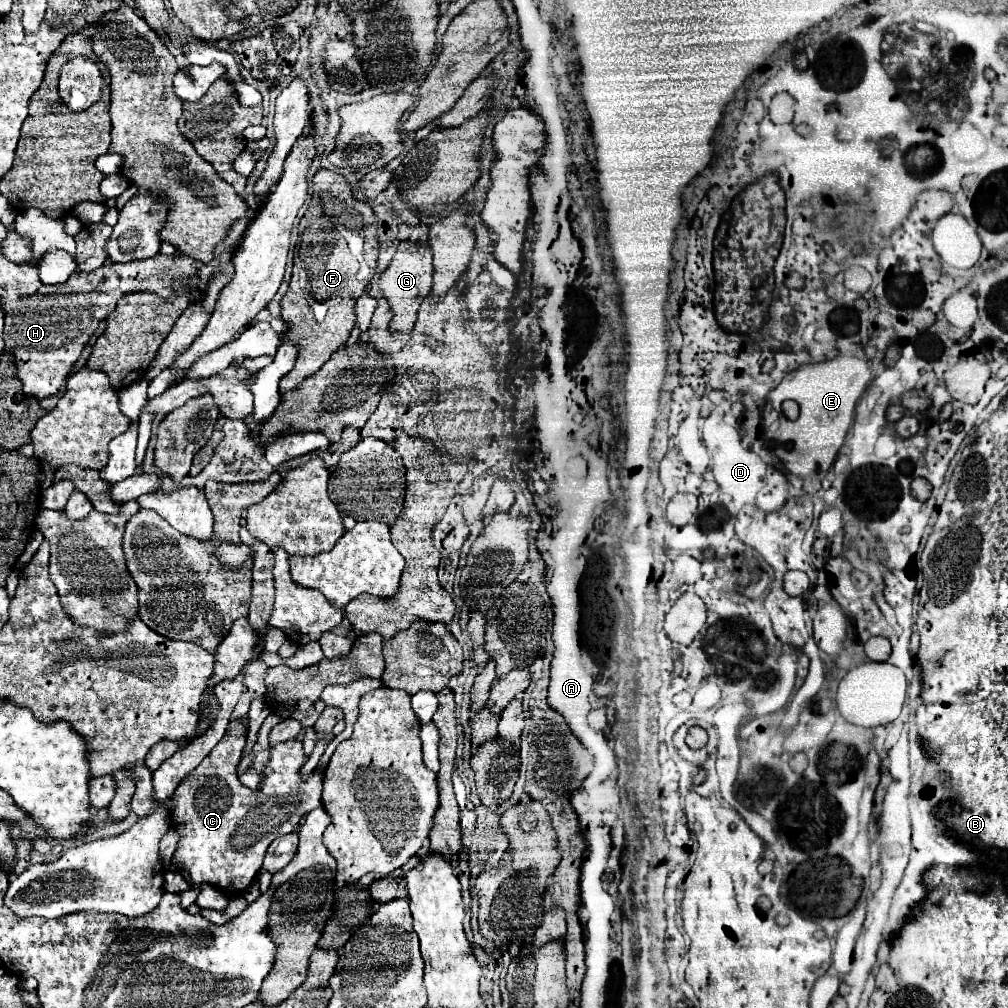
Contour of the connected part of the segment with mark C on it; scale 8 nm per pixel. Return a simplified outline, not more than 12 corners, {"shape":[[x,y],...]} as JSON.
{"shape":[[246,717],[172,795],[170,869],[240,895],[268,845],[322,805],[300,779],[302,725],[270,731],[262,787],[242,787]]}

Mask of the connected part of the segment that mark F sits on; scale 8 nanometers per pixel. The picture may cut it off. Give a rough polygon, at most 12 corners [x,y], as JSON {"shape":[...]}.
{"shape":[[320,169],[282,297],[280,395],[346,345],[376,217]]}

